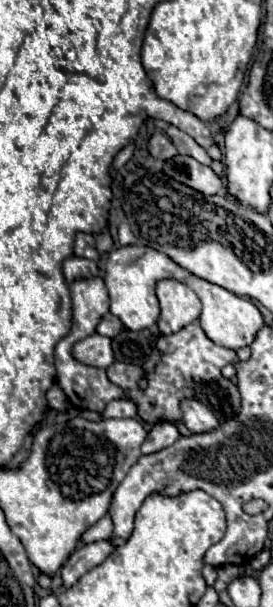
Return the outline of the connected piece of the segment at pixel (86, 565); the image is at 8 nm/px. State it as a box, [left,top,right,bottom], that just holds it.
[61,538,115,586]

